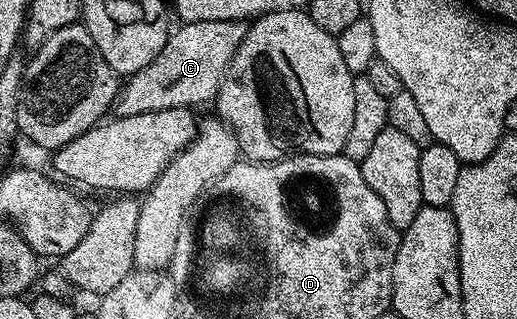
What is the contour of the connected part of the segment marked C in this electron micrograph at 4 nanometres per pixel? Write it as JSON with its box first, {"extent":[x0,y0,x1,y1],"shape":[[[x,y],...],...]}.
{"extent":[114,19,248,116],"shape":[[[231,19],[230,21],[194,21],[181,22],[180,28],[173,30],[168,36],[166,45],[162,45],[162,53],[146,65],[146,69],[138,69],[138,73],[127,76],[116,96],[114,111],[117,116],[137,115],[138,113],[158,113],[162,109],[178,109],[186,107],[196,109],[199,103],[211,104],[220,91],[226,69],[238,49],[242,45],[242,37],[248,32],[248,23]]]}

